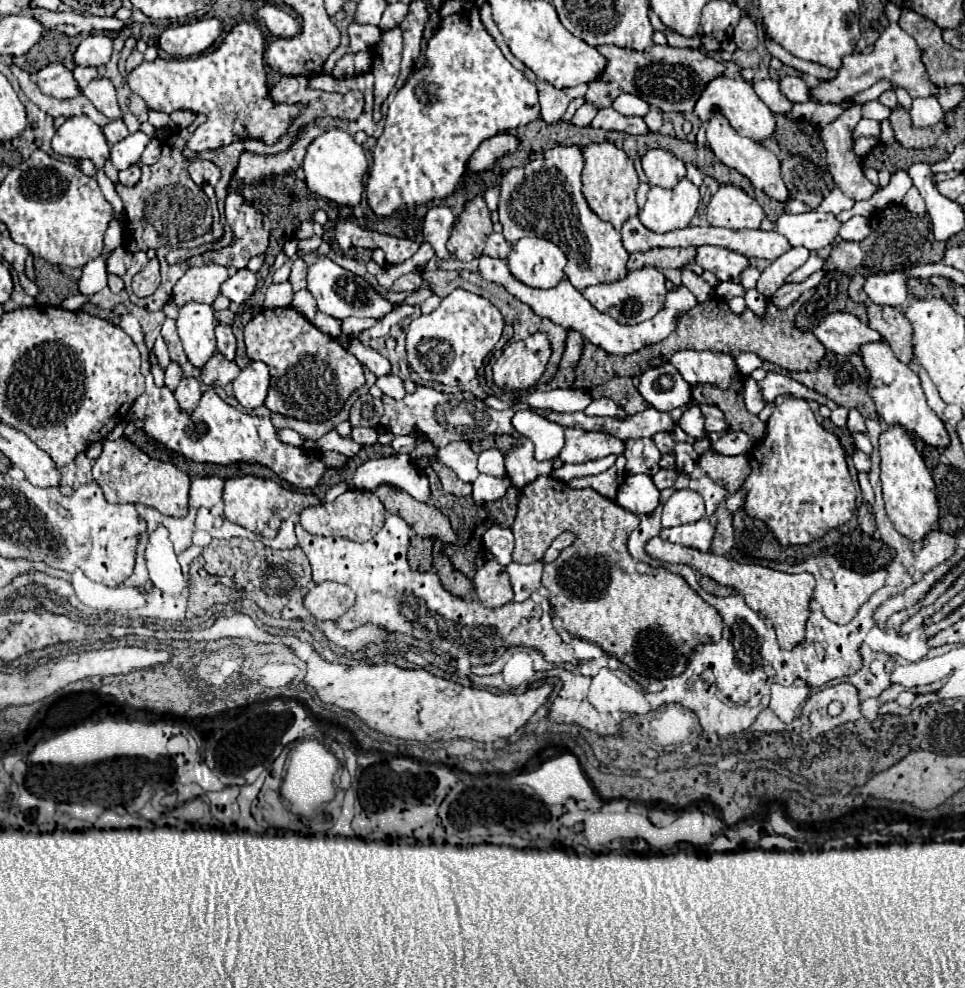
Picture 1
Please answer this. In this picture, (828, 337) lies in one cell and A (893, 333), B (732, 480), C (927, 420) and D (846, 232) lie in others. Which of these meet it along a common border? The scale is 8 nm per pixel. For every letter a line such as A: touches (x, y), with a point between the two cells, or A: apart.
A: touches (874, 330)
B: apart
C: touches (867, 342)
D: apart

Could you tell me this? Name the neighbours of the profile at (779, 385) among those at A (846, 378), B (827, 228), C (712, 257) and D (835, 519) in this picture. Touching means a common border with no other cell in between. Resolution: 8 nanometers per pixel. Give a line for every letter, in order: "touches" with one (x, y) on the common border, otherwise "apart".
A: touches (811, 388)
B: apart
C: apart
D: touches (797, 397)

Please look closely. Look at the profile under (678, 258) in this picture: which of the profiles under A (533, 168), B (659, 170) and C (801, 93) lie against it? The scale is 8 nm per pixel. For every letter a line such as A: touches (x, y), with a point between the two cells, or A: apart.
A: touches (626, 262)
B: apart
C: apart

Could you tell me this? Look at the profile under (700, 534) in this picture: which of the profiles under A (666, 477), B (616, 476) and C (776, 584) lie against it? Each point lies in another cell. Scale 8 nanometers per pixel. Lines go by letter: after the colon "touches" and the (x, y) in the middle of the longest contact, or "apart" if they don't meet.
A: apart
B: apart
C: touches (683, 544)

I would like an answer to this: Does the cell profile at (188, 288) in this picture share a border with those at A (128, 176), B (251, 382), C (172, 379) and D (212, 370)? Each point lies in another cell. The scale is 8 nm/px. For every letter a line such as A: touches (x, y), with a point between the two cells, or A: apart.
A: apart
B: apart
C: apart
D: apart

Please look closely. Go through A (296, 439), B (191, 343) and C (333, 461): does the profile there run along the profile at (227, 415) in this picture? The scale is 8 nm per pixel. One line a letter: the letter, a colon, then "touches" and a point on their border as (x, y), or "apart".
A: touches (286, 442)
B: apart
C: touches (322, 460)

